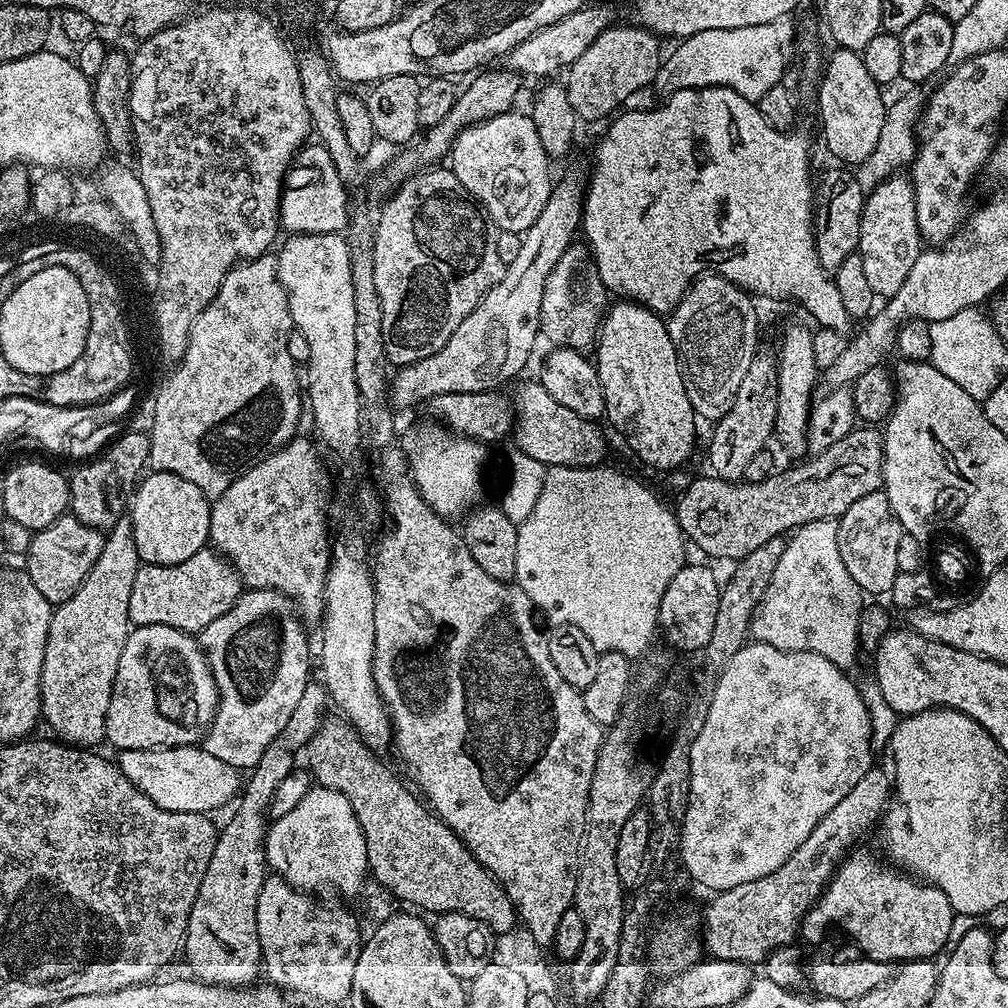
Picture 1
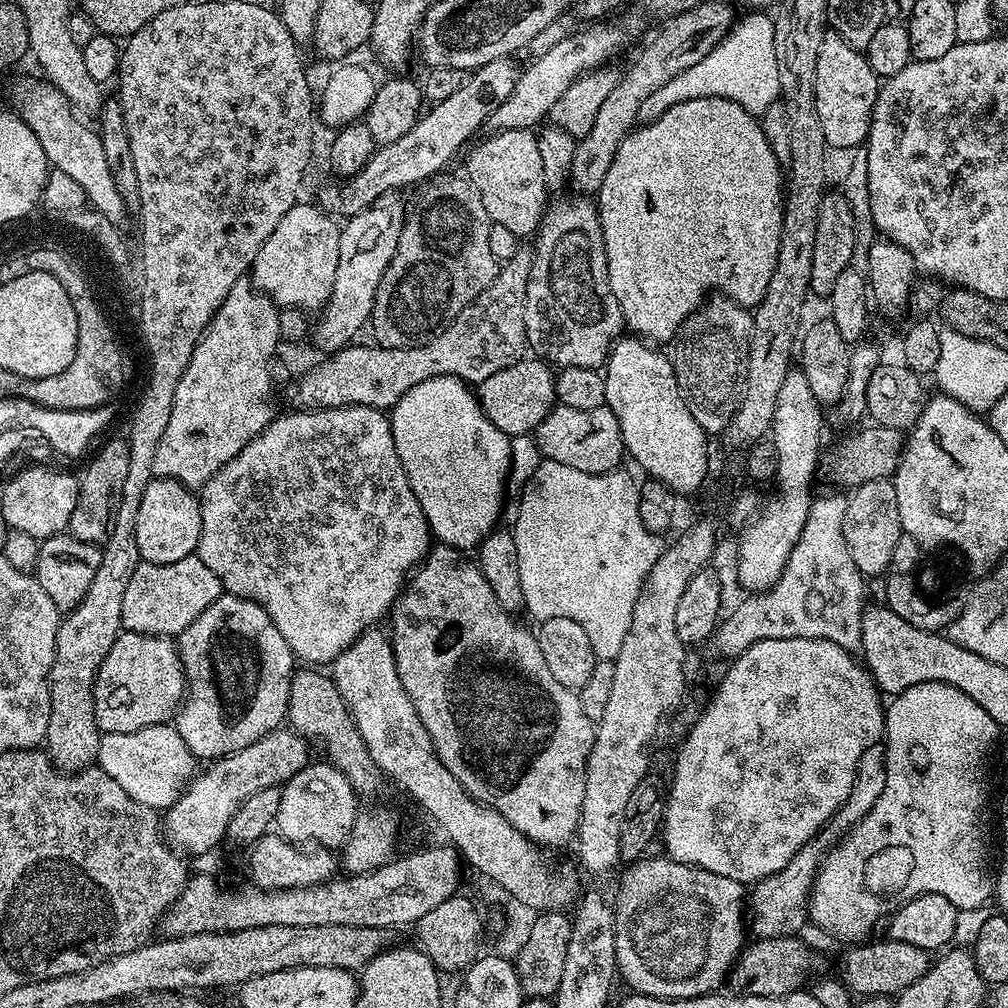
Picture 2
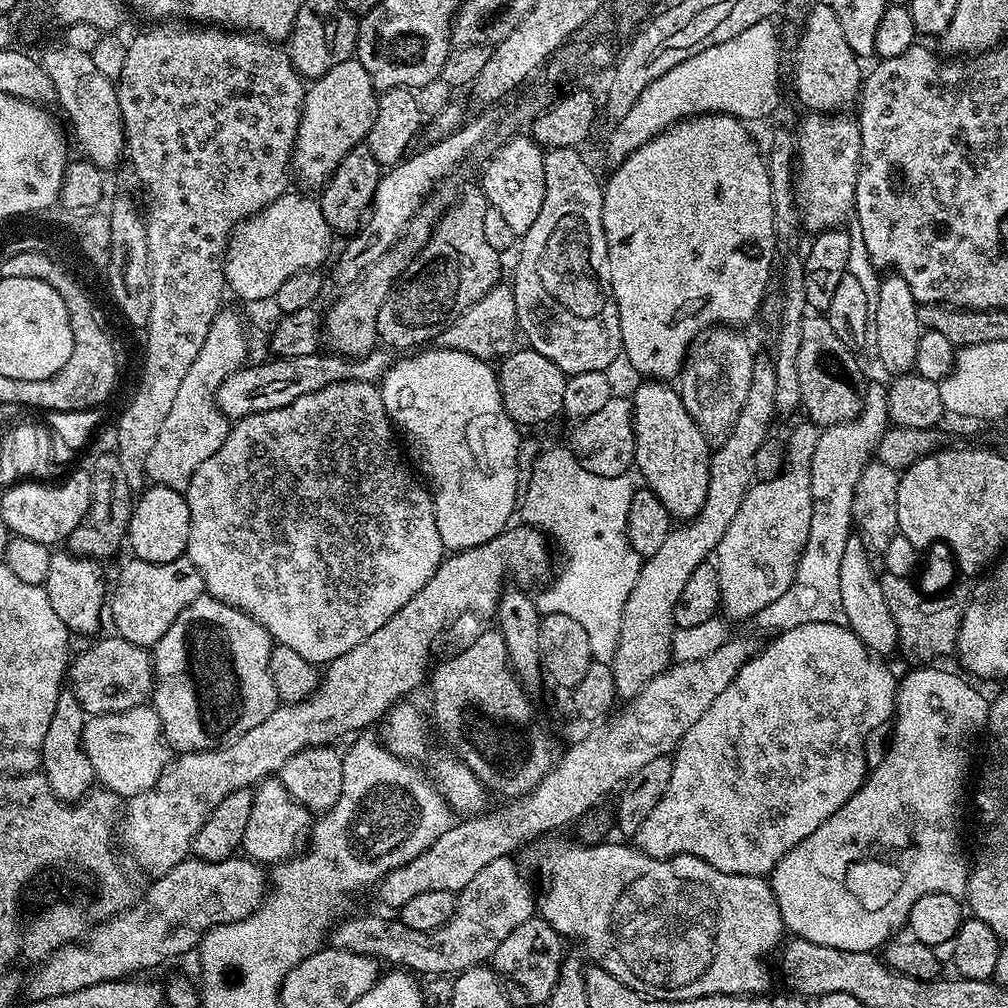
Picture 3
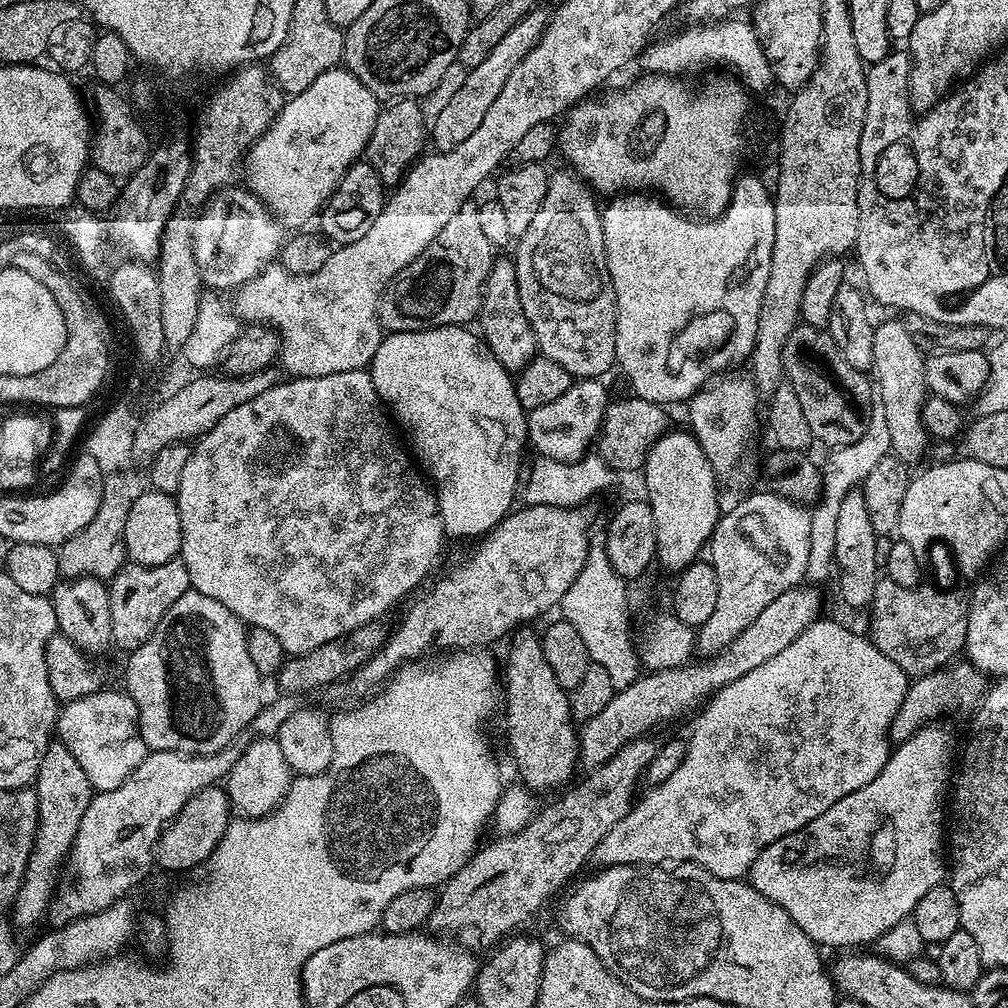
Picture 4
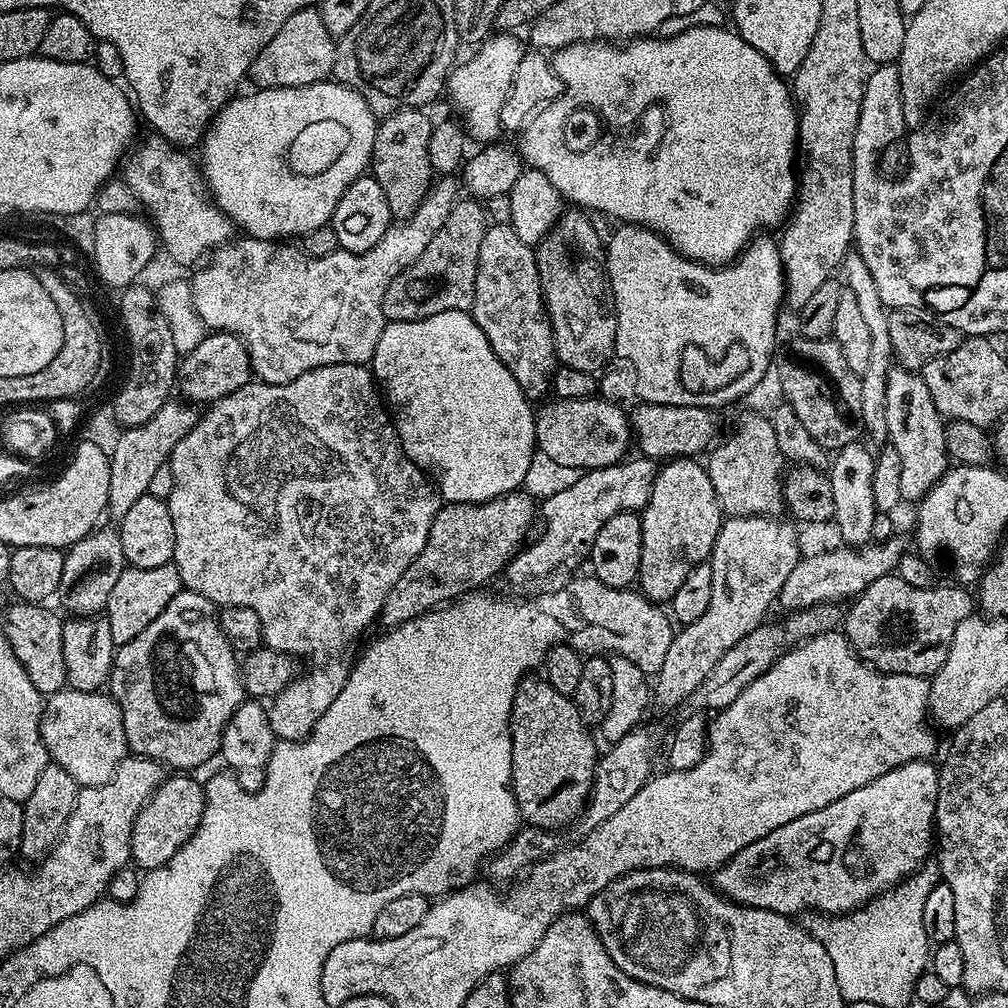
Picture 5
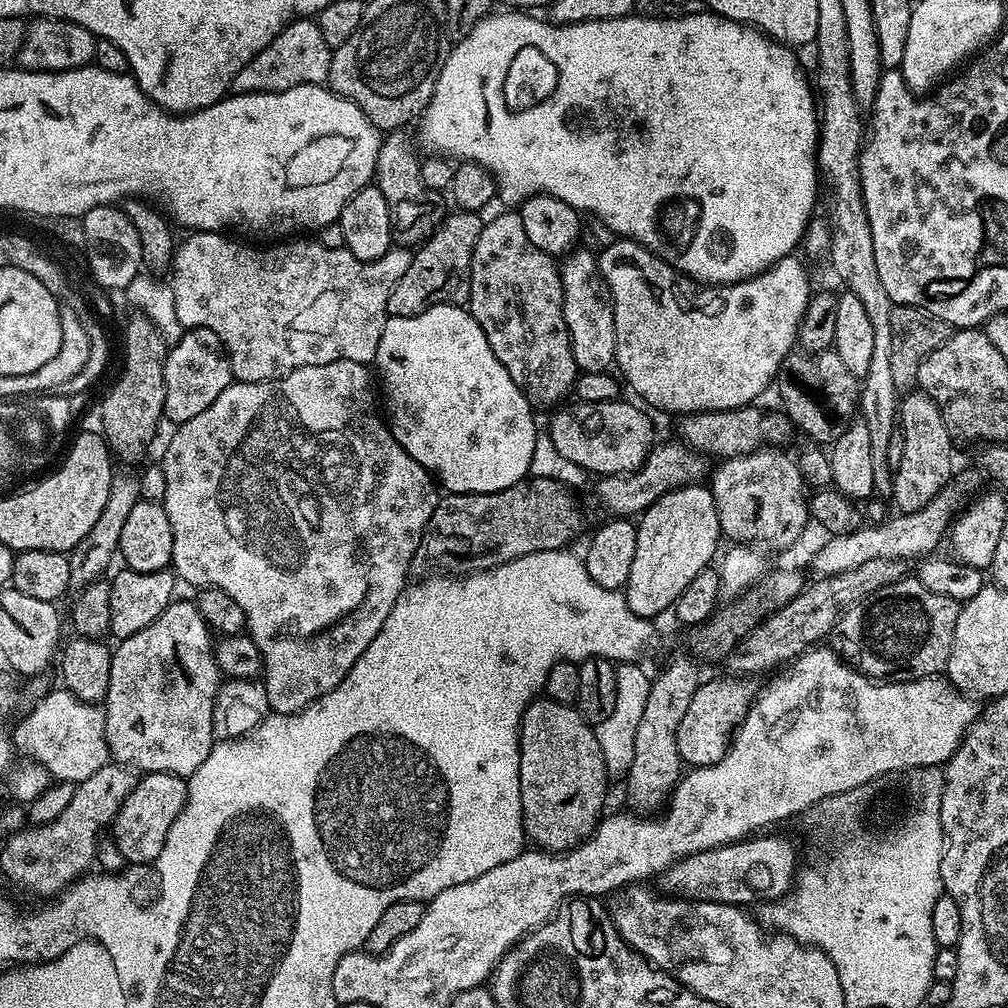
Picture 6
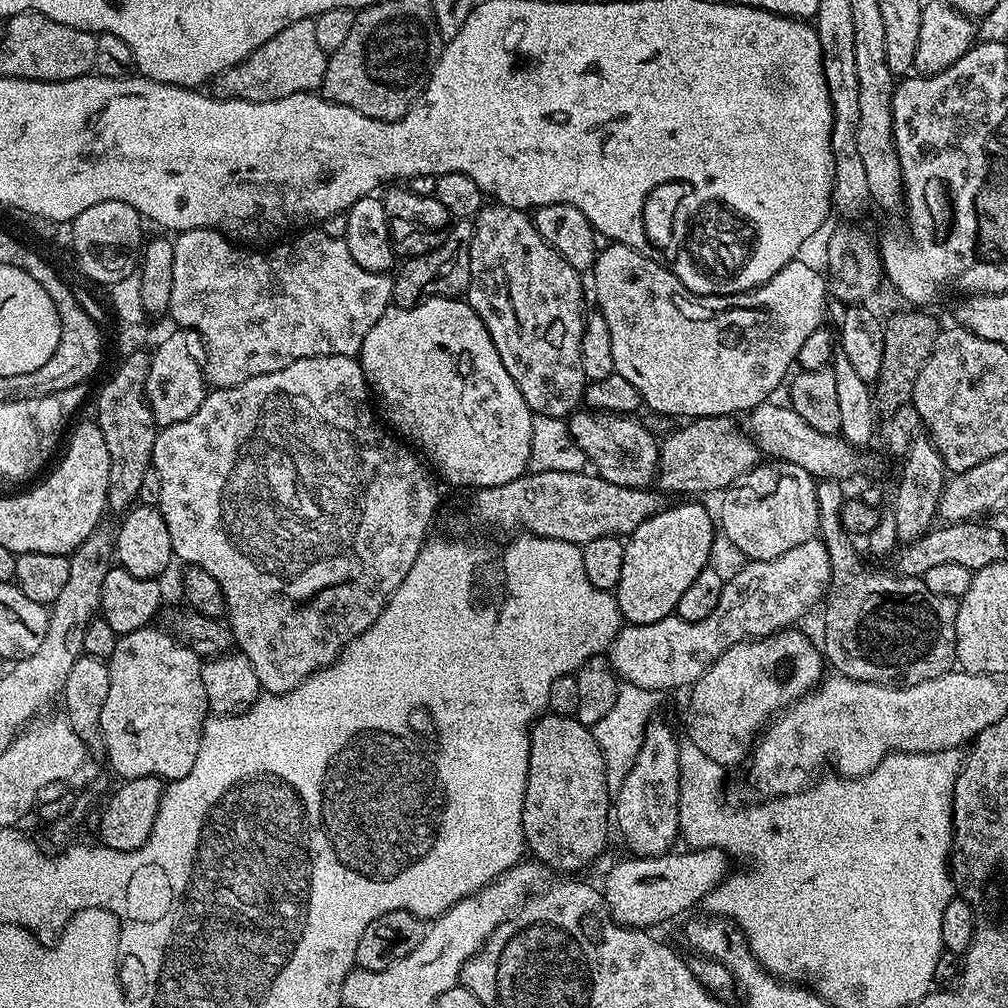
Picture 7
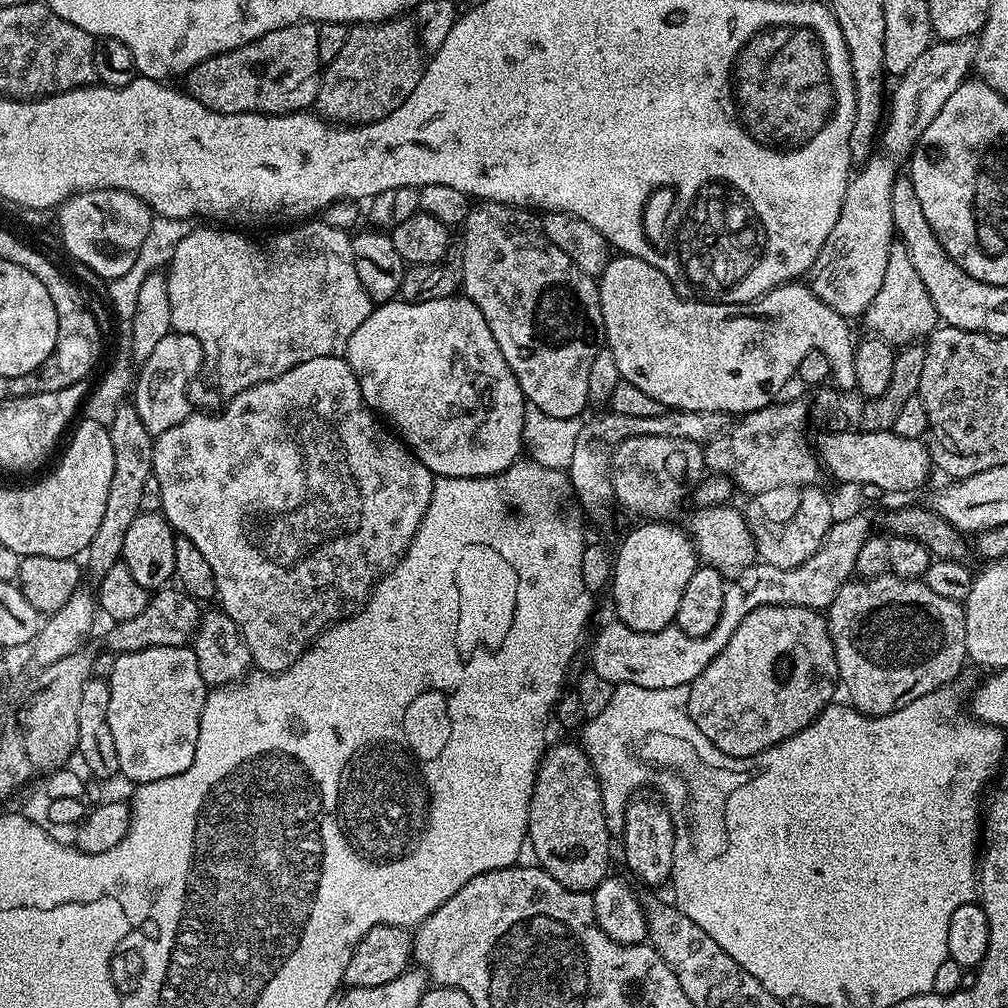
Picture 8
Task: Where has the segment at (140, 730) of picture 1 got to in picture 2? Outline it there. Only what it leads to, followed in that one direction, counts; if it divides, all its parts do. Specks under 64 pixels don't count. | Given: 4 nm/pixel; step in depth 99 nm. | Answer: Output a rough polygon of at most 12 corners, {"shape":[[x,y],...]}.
{"shape":[[121,631],[94,682],[101,733],[169,723],[184,667],[167,636]]}

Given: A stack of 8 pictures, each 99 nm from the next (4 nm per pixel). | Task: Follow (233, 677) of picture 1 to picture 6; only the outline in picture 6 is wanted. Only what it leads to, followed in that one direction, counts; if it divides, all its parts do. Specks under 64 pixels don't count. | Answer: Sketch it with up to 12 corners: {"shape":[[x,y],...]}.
{"shape":[[173,599],[119,641],[108,751],[190,777],[210,754],[214,636]]}

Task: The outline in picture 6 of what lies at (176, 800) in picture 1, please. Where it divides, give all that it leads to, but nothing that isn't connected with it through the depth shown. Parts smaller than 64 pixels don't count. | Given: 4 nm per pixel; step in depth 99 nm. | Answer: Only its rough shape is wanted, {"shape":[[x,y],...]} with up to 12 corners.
{"shape":[[48,692],[14,728],[60,782],[109,763],[104,710]]}

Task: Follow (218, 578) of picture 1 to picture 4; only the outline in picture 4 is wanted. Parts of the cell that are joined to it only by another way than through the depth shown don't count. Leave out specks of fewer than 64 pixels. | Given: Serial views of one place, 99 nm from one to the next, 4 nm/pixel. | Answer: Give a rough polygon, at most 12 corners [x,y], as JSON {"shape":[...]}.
{"shape":[[177,558],[108,584],[112,643],[134,651],[190,591]]}

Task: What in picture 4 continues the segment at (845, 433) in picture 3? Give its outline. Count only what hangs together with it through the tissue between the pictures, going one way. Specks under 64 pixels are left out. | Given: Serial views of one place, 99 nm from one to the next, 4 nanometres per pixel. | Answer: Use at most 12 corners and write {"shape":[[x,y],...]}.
{"shape":[[882,394],[868,429],[822,464],[807,579],[833,567],[842,500],[892,450]]}

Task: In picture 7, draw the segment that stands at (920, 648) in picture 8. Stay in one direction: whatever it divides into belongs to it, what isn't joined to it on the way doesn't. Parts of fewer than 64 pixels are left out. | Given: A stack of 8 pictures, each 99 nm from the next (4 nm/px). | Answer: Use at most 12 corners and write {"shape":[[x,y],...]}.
{"shape":[[859,572],[825,608],[839,675],[903,686],[953,671],[957,601]]}

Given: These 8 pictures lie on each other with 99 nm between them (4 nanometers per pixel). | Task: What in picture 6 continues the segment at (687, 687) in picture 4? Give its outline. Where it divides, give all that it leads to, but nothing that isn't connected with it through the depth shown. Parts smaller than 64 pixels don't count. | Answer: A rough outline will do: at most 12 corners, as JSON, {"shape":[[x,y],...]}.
{"shape":[[966,473],[922,510],[829,537],[816,574],[937,551],[976,484]]}

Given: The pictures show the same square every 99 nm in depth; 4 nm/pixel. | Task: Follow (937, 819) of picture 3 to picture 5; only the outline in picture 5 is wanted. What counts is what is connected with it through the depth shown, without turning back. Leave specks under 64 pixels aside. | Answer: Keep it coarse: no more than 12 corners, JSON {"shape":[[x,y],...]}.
{"shape":[[906,762],[750,842],[721,896],[847,914],[934,848],[940,774]]}

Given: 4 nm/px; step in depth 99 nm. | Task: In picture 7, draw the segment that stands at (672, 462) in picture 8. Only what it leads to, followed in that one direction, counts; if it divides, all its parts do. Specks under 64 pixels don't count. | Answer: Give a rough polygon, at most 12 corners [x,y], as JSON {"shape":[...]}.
{"shape":[[606,412],[582,436],[595,475],[649,487],[657,437],[632,416]]}

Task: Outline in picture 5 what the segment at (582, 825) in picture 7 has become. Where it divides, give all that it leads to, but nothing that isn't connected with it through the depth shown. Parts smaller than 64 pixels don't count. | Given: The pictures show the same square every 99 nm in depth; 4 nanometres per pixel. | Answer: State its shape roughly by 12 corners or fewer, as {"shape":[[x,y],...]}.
{"shape":[[543,678],[512,700],[512,793],[525,825],[583,812],[598,751]]}

